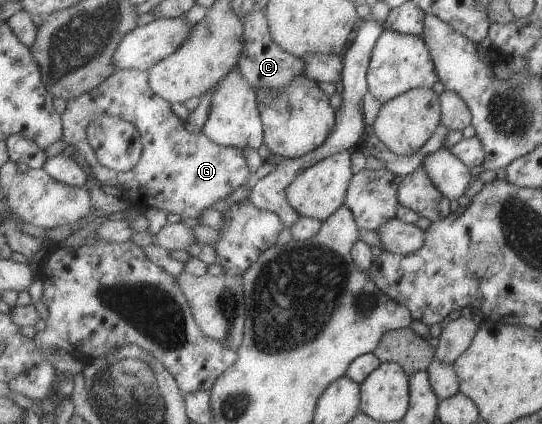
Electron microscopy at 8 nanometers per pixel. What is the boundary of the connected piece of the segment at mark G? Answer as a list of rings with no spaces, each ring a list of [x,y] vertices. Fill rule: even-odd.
[[[119,69],[95,90],[68,102],[67,110],[62,114],[63,139],[77,148],[75,150],[83,152],[101,184],[116,186],[122,193],[141,190],[140,209],[153,207],[165,213],[177,213],[182,218],[199,218],[203,210],[213,206],[217,200],[228,200],[239,186],[249,184],[251,169],[242,148],[219,144],[203,132],[193,134],[186,127],[188,119],[177,116],[169,103],[151,88],[150,71]],[[105,113],[132,122],[142,134],[144,151],[141,160],[129,172],[107,172],[107,167],[103,168],[91,150],[87,128]]]

